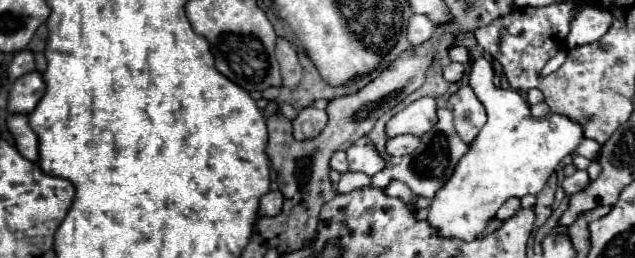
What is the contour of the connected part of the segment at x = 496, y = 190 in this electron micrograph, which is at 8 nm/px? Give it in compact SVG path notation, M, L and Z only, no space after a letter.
M485 57L473 59L469 63L469 85L475 91L477 99L485 105L487 109L487 123L483 125L483 129L479 131L479 135L471 141L469 151L461 157L461 161L457 163L451 179L445 183L445 187L441 187L441 191L437 191L437 195L431 199L429 205L429 215L427 215L427 223L437 229L437 235L445 237L445 239L461 239L461 241L475 241L483 229L487 227L487 223L495 217L497 209L511 197L523 197L523 195L537 195L547 179L551 177L551 173L557 169L557 165L561 163L561 159L569 153L573 153L577 149L577 145L583 141L583 131L581 125L571 121L569 117L551 113L547 117L533 117L529 111L527 101L517 93L517 91L505 91L505 89L497 89L493 85L493 67Z

